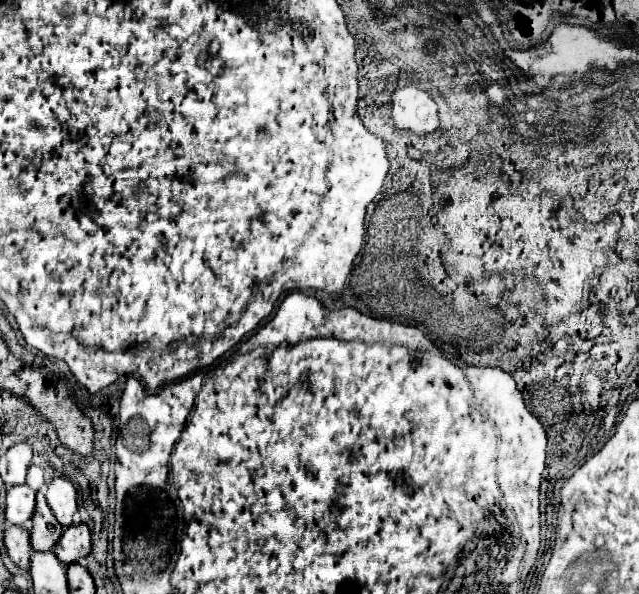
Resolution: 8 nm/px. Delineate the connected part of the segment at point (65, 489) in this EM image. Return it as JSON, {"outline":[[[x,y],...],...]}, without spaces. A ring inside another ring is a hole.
{"outline":[[[55,478],[47,484],[47,502],[63,528],[73,524],[77,512],[77,492],[69,478]]]}

